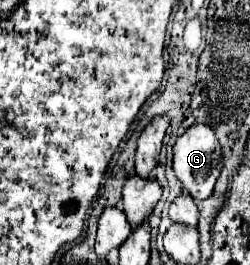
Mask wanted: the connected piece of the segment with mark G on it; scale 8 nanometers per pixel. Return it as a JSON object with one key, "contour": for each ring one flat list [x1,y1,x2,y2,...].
{"contour":[[205,124,189,126,173,144,173,170,183,184,183,190,187,194,191,194,197,202,211,196,213,186,215,186,215,182,221,174,221,168,223,168,223,162,219,158,223,158,223,152,217,142,217,136,215,136,213,128,205,126]]}

